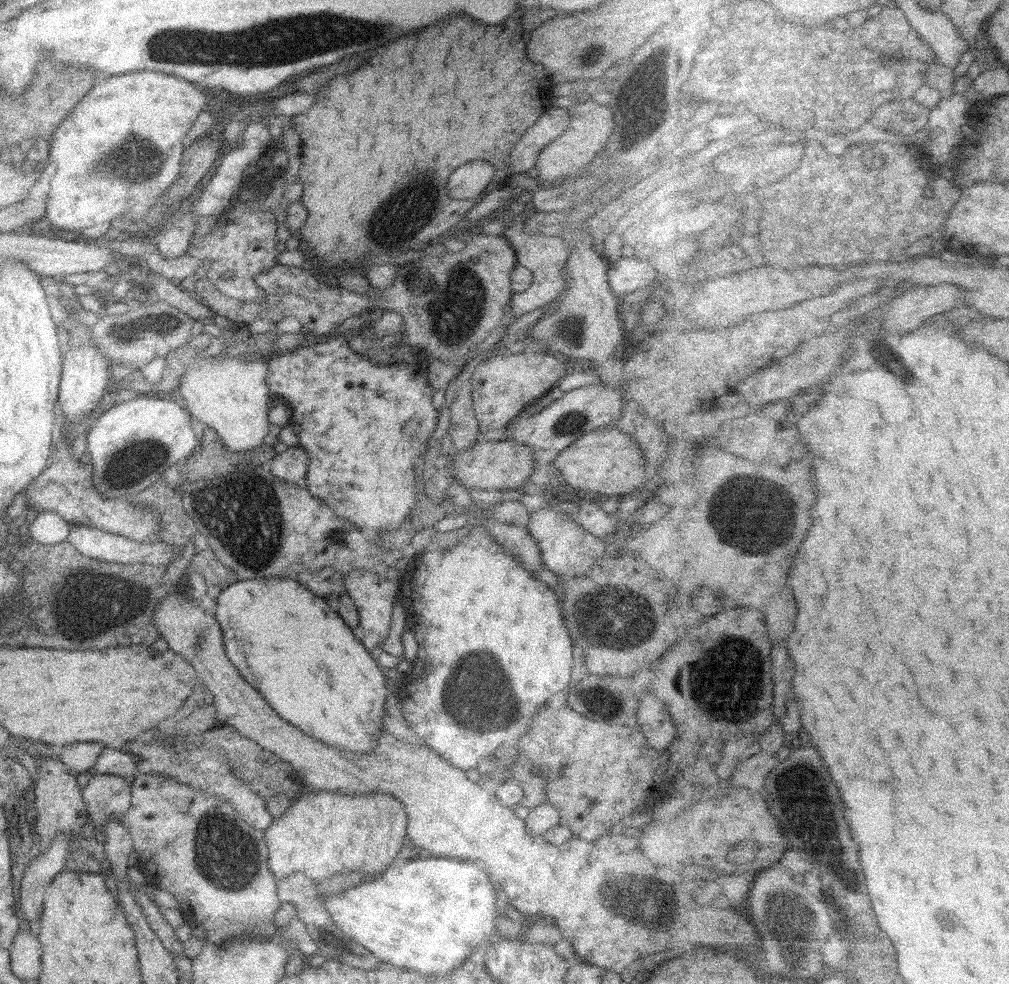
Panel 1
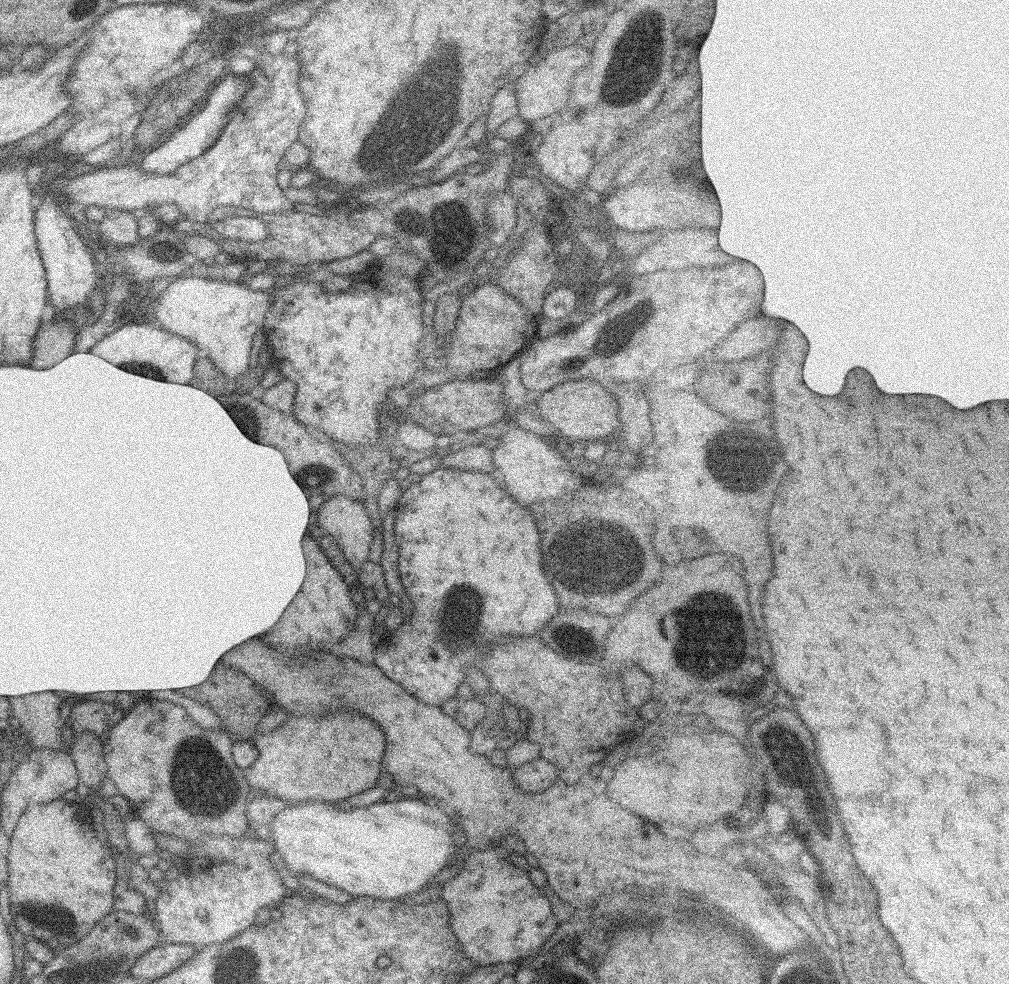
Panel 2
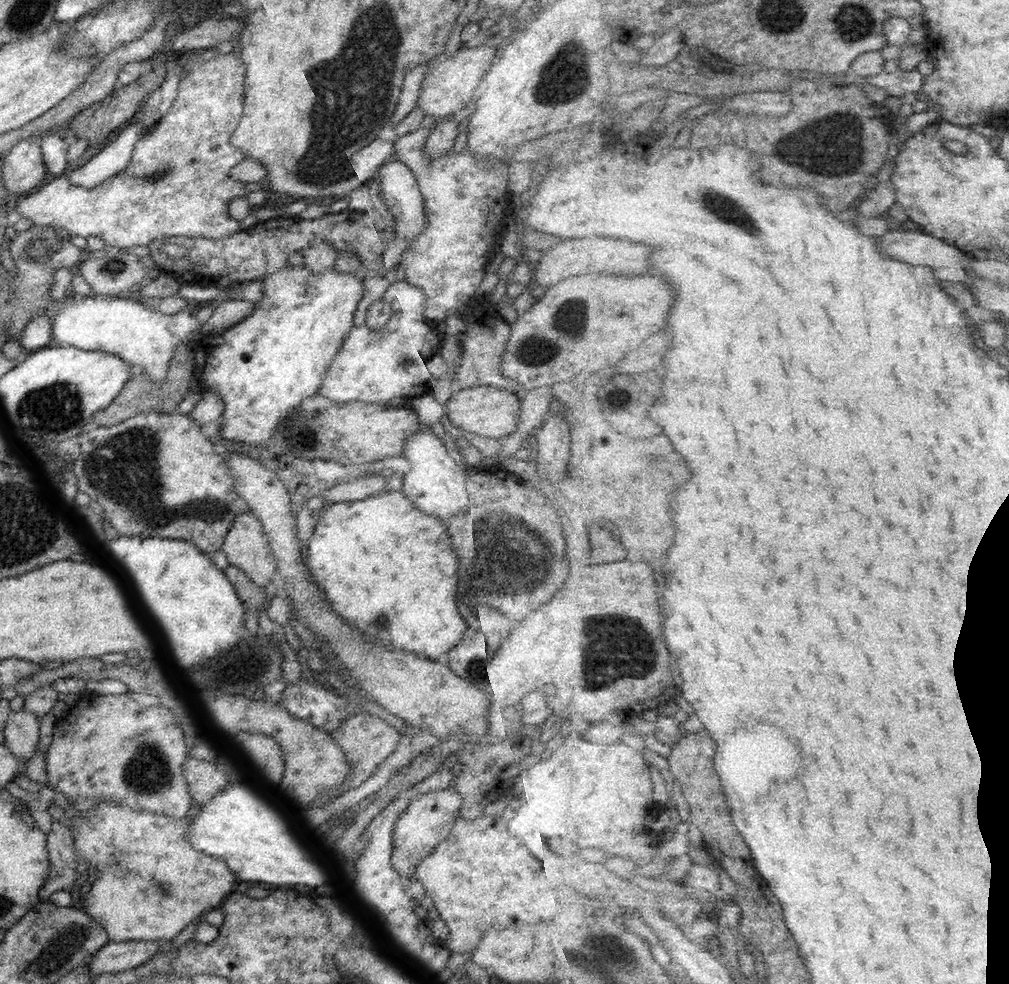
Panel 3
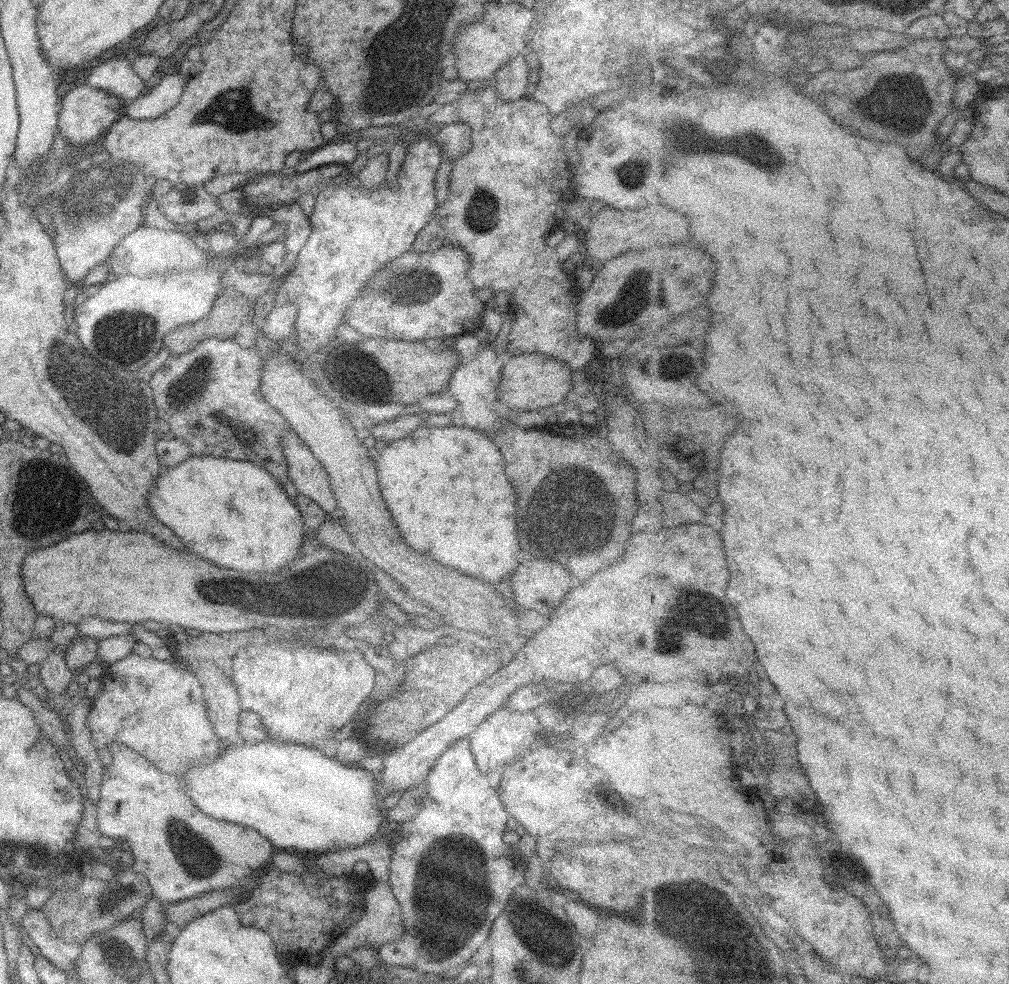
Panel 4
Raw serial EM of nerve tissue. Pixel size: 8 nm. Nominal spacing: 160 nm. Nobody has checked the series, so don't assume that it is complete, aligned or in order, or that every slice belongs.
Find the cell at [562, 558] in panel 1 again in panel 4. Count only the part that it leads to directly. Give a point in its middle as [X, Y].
[474, 384]

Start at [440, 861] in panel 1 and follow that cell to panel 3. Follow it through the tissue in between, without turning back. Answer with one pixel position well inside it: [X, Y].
[275, 831]

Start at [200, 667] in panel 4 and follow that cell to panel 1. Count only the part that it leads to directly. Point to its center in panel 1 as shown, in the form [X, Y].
[300, 891]

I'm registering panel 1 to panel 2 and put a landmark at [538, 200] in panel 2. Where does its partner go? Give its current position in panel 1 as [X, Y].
[546, 258]

